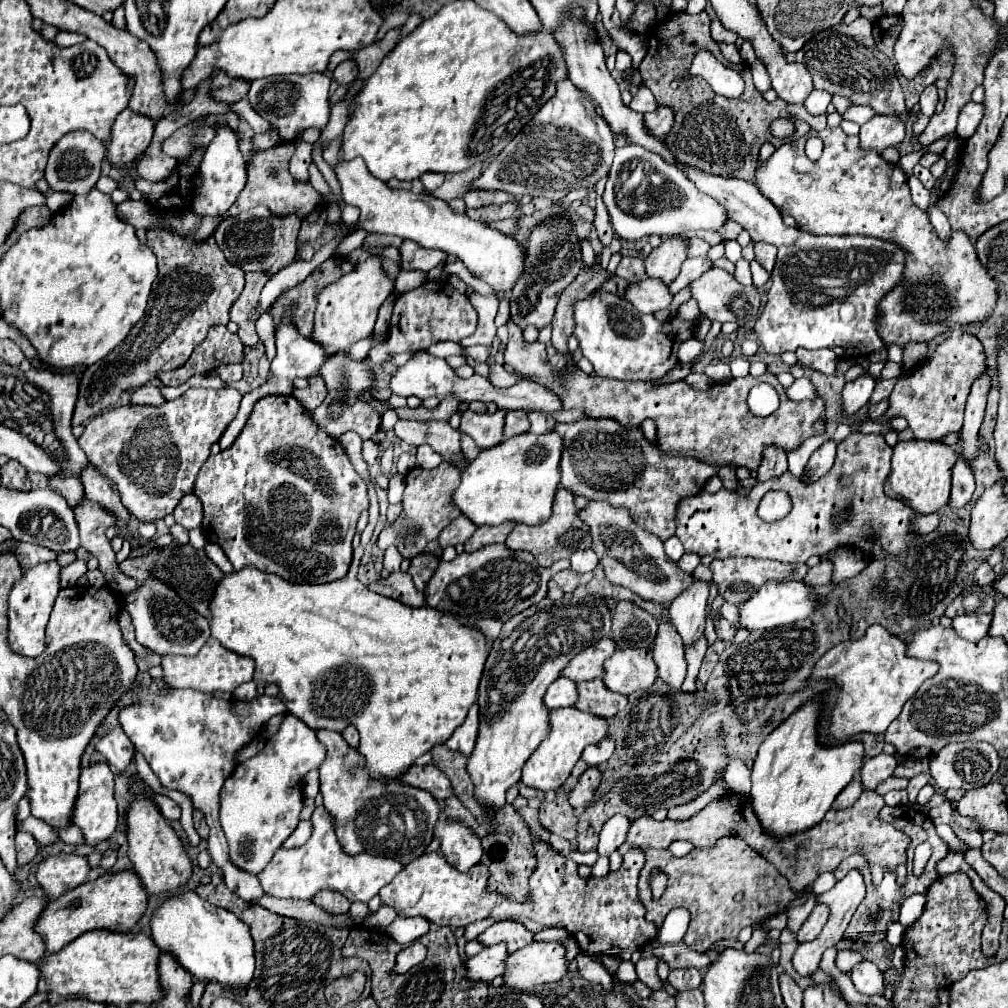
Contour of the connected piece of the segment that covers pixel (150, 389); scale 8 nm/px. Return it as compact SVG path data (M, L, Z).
M143 385L131 393L131 403L133 405L163 405L165 399L161 397L155 385Z

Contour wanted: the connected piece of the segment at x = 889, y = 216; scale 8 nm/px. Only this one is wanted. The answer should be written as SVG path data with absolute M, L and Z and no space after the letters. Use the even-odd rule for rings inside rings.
M825 127L823 131L809 131L801 139L781 145L767 163L757 167L757 187L769 197L781 213L791 215L797 227L813 235L867 235L889 243L897 243L905 251L905 275L901 283L881 299L877 315L877 333L885 339L885 345L899 345L905 349L909 343L929 343L937 335L971 323L983 323L993 315L999 291L997 281L987 273L975 255L975 247L963 231L951 231L949 241L943 241L929 223L925 211L917 209L911 201L907 175L899 165L887 163L879 153L865 151L857 137L849 137L841 127ZM809 137L823 139L823 155L819 161L807 159L803 147Z

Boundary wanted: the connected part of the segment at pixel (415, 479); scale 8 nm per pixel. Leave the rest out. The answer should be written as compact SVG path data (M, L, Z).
M441 463L434 469L411 469L405 477L405 495L403 495L403 511L399 515L399 519L385 527L379 537L377 537L377 545L381 551L385 551L387 547L395 545L399 549L399 553L405 559L413 559L417 553L421 555L427 547L429 541L437 539L439 533L443 531L445 525L449 525L453 519L457 519L461 515L461 511L457 507L451 505L451 493L455 491L455 487L461 482L460 471L451 467L449 463Z

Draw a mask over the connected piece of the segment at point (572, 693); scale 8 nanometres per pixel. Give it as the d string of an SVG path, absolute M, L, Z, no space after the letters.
M559 677L549 685L549 689L543 695L545 707L551 709L561 709L561 707L571 707L577 701L577 683L571 679Z

